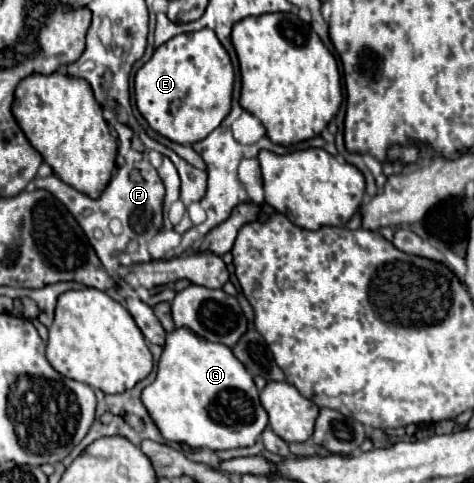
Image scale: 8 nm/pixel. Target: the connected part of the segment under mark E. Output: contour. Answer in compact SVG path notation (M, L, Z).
M212 29L182 33L156 49L152 59L136 73L136 105L148 125L174 143L192 145L210 135L230 111L234 69L230 57Z

